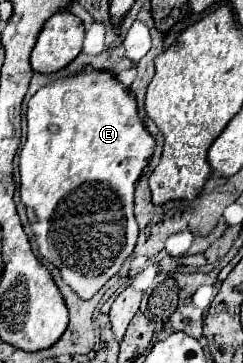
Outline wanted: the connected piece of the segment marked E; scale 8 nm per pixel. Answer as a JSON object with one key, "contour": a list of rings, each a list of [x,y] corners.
{"contour":[[[97,70],[81,72],[37,90],[27,104],[27,122],[27,142],[19,162],[21,202],[27,208],[39,254],[59,268],[61,278],[79,298],[91,298],[119,272],[137,244],[133,194],[157,142],[137,114],[135,96],[113,74]]]}

